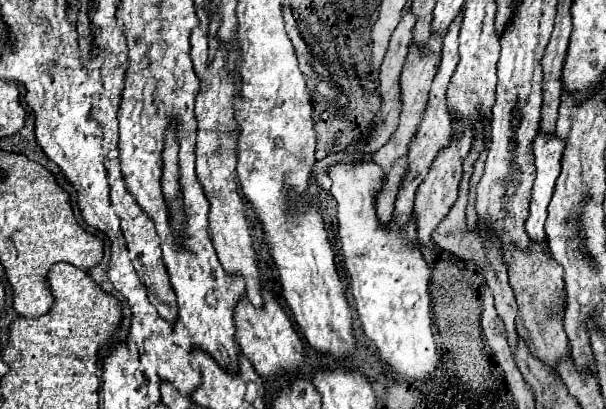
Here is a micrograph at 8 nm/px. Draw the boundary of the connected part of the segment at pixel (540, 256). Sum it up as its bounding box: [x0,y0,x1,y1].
[508,241,570,369]

